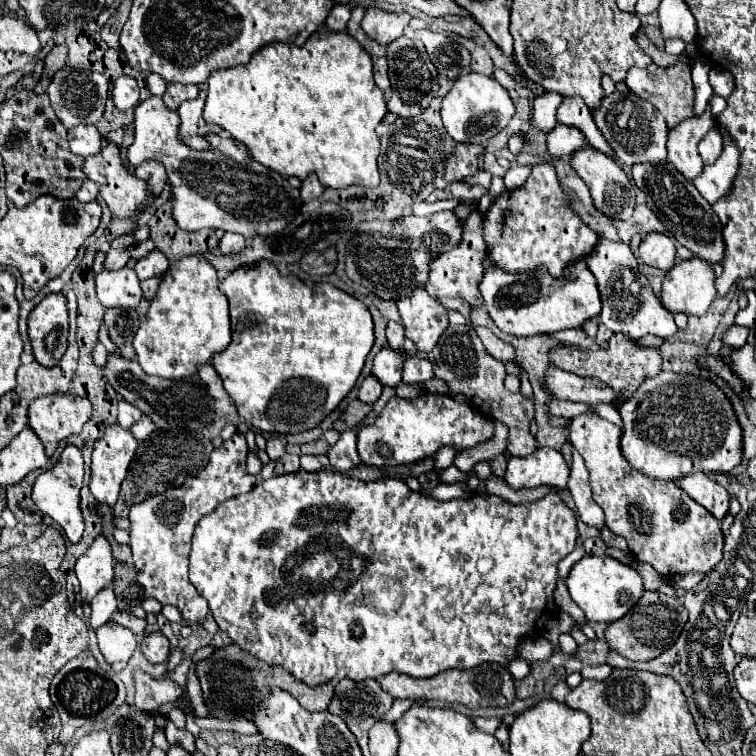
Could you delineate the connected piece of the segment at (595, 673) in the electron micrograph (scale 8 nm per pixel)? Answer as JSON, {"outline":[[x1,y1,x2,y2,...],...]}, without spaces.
{"outline":[[599,665,599,667,583,667,581,675,583,679,605,679,611,673,611,665]]}

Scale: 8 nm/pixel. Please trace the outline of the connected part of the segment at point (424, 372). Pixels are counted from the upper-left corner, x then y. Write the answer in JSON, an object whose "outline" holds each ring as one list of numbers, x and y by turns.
{"outline":[[409,357,403,365,403,381,405,383,427,383,433,379,433,365,427,357]]}

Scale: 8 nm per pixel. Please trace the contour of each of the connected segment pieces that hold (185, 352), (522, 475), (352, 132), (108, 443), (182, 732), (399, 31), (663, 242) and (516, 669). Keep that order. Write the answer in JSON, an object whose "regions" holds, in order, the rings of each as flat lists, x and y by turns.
{"regions":[[[199,255,171,263,133,341,141,369,153,377,185,379,195,375,199,365,211,363,213,355,225,351,229,343,227,297,217,287,215,269]],[[539,447,527,457,509,457,509,467,503,479,513,489,539,485,557,485,559,489,565,489,569,473,571,465,565,461,561,451]],[[321,27,303,47,271,43,253,53,247,65,215,69,207,85,209,93,203,119,223,127,233,139,245,143,251,157,275,173,285,177,295,175,299,179,305,179,309,173,317,173,319,181,333,189,349,185,379,185,379,139,375,135,375,127,385,117,387,105,381,89,373,81,371,55,349,33,333,33]],[[111,425,105,435,95,443,91,455,91,481,89,489,95,501,113,507,119,497,121,483,127,477,129,463,135,455,137,441,129,429]],[[167,721,167,725,165,725,165,737,167,737,167,741,171,745,181,745,185,751,195,753,195,745,193,745,195,737,187,729,179,729,171,721]],[[369,7,361,21,361,27,377,43,389,45,403,35,403,29,409,19,409,13,389,13,379,7]],[[647,233,639,245,639,259,645,265,669,271,675,265,675,245,667,235]],[[515,659,511,665,509,665,509,671,511,671,511,675,513,675,513,679,515,681,521,681,521,679,525,679,527,675,529,675,529,663,525,663,525,661,521,661,521,659]]]}

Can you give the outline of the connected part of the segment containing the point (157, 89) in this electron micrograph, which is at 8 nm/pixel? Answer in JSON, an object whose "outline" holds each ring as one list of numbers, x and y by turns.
{"outline":[[155,73,149,75,147,87,149,87,149,91,151,91,153,95,159,95,159,97,161,97,161,95,165,93,165,81,163,81,159,75,155,75]]}

